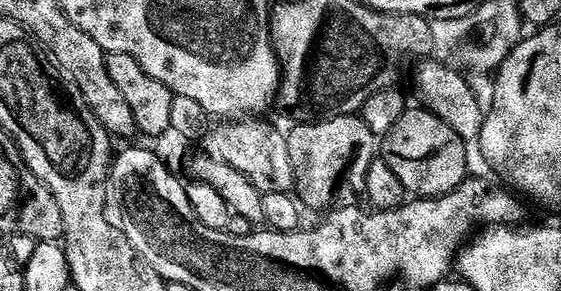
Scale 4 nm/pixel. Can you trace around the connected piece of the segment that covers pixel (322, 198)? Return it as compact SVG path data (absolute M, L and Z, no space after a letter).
M359 115L300 122L288 136L288 149L291 161L306 172L305 202L312 208L322 208L333 200L343 180L354 195L363 197L367 193L367 178L378 159L378 136Z

